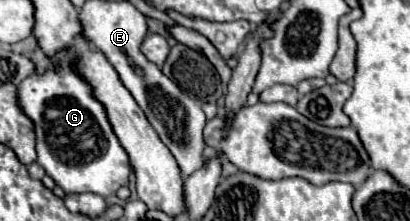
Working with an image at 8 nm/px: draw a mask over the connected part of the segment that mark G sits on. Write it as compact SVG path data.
M67 59L57 63L57 71L47 71L43 75L33 73L19 85L19 105L35 123L37 133L37 163L45 169L45 173L65 191L65 193L97 193L101 197L115 195L121 185L127 185L131 165L125 149L119 145L105 109L91 95L91 87L75 73L75 59Z

